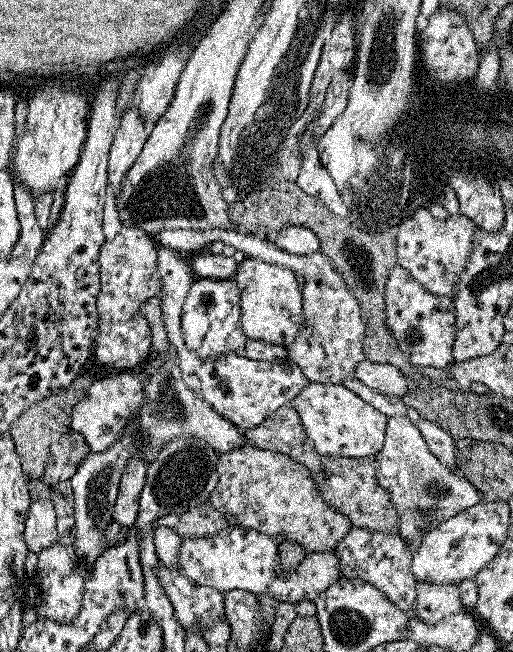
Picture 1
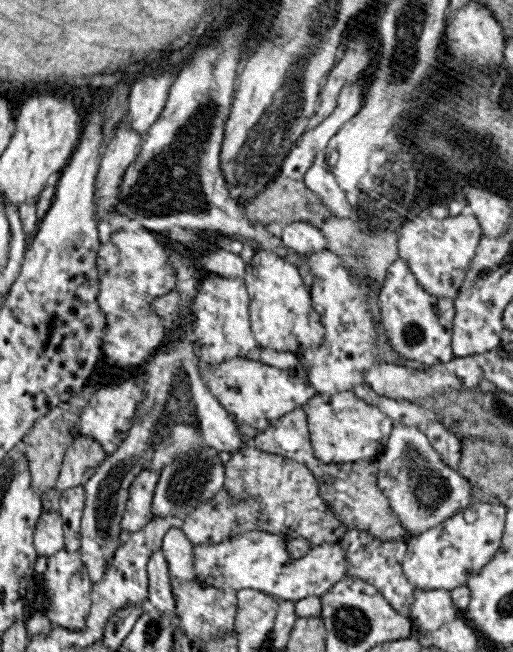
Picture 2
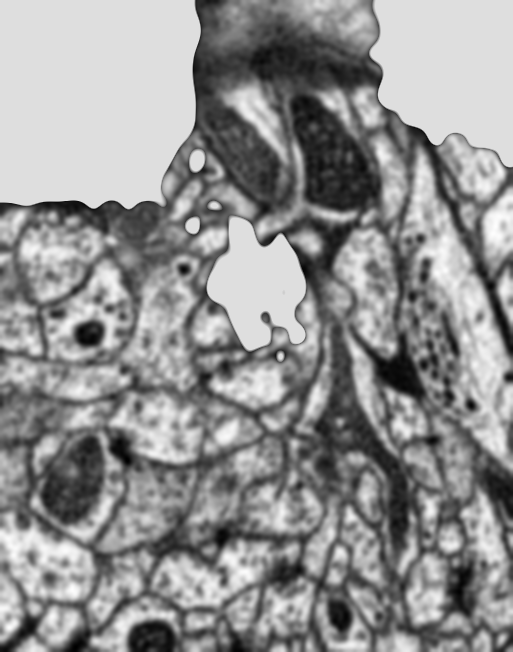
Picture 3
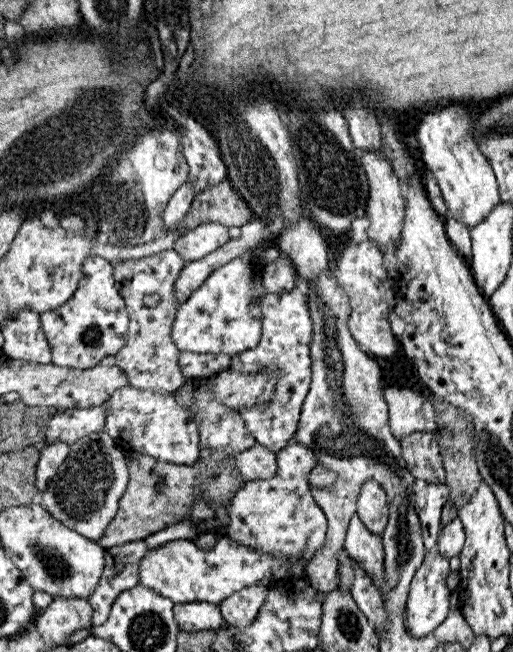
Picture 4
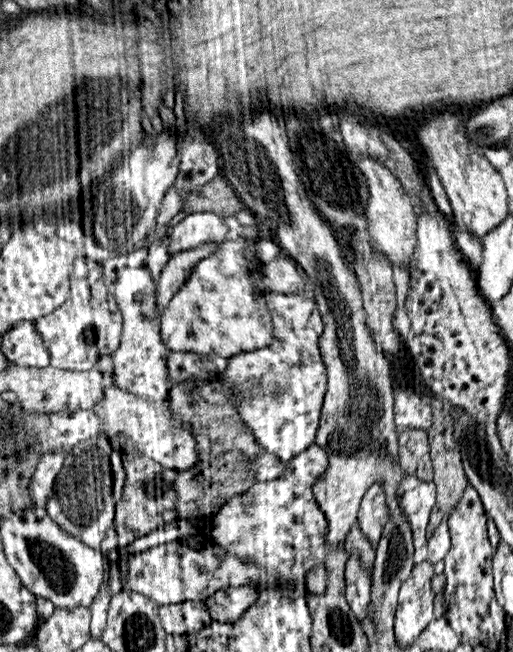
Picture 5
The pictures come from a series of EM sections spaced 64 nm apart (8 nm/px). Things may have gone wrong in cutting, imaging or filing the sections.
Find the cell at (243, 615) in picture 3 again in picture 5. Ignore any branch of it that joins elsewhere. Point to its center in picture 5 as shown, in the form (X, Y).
(225, 607)

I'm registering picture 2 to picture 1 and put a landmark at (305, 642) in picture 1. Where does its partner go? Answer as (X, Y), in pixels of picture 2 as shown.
(305, 637)

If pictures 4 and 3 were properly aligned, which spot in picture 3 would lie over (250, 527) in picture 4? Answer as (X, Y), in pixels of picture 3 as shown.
(247, 525)

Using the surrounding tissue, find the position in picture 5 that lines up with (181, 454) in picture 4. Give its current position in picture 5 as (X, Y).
(180, 459)

